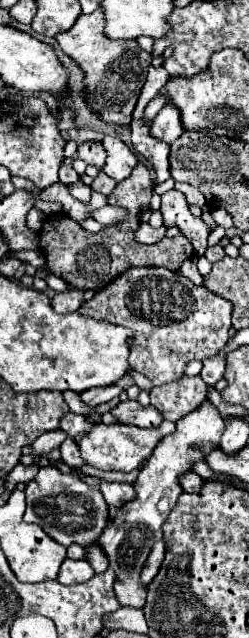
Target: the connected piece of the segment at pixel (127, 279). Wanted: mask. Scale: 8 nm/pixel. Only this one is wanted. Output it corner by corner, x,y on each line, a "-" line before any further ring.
130,267
126,273
116,277
106,289
98,291
92,301
82,305
80,315
106,319
114,325
122,325
134,331
132,351
130,351
130,365
134,371
146,375
152,385
164,385
176,381
184,375
184,369
190,361
214,357
222,347
228,343
228,329
230,329
230,315
232,305
230,301
216,297
216,293
208,291
206,287
196,287
190,279
182,277
180,273
168,271
164,267

